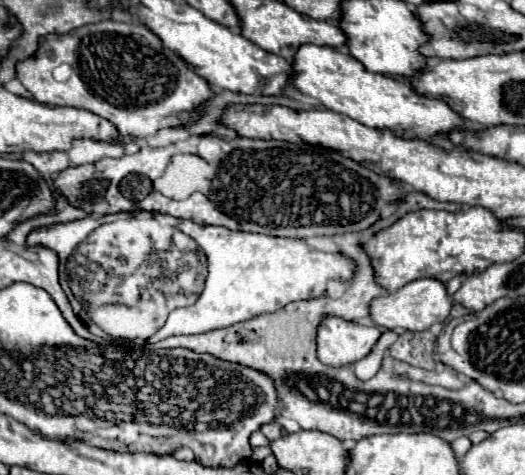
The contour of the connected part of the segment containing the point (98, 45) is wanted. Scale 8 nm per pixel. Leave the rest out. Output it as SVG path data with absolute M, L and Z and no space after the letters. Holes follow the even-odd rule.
M100 20L96 24L74 28L66 34L46 34L46 38L40 38L38 44L40 46L34 56L16 64L16 78L32 94L32 98L48 106L74 106L90 110L110 120L124 138L146 138L156 134L156 130L160 128L180 126L184 122L196 120L202 100L214 94L208 82L194 74L178 54L164 48L160 38L152 34L146 26ZM60 64L68 64L72 72L70 78L64 82L54 80L54 68Z

